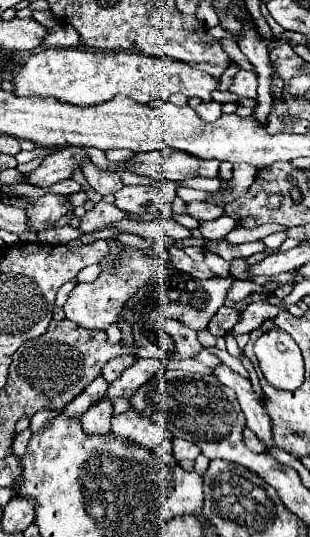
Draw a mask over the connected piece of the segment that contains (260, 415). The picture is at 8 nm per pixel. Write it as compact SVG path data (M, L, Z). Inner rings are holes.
M227 365L215 367L215 377L231 387L241 403L241 409L247 417L247 427L261 439L261 443L265 445L265 451L271 451L275 445L273 441L273 431L271 431L271 417L267 415L267 409L261 401L261 397L251 389L251 381L239 377L235 371L231 371Z

